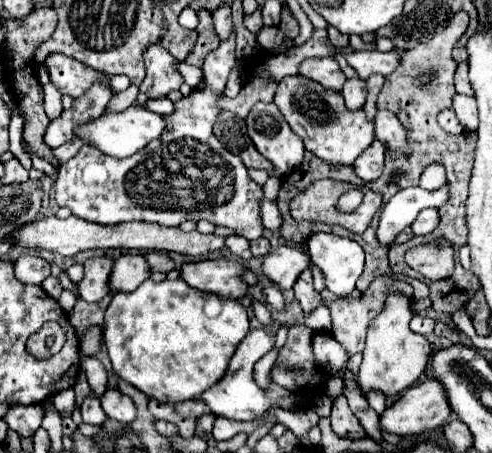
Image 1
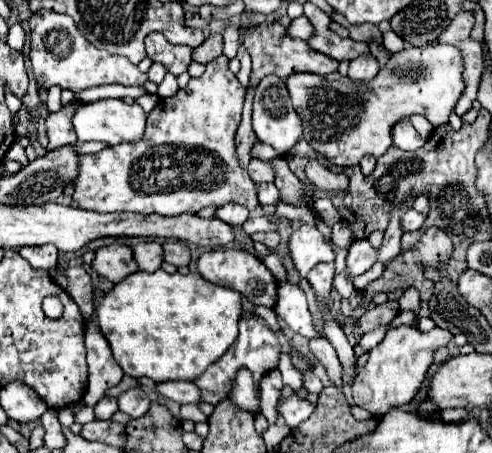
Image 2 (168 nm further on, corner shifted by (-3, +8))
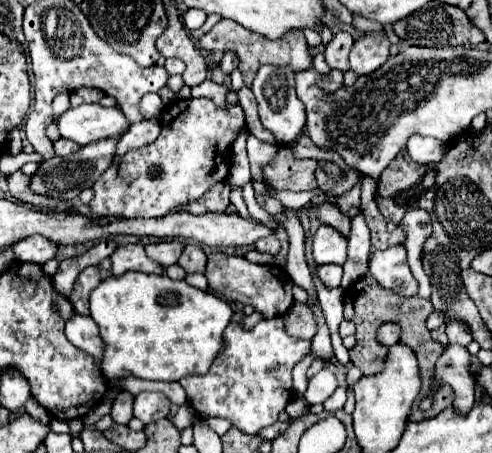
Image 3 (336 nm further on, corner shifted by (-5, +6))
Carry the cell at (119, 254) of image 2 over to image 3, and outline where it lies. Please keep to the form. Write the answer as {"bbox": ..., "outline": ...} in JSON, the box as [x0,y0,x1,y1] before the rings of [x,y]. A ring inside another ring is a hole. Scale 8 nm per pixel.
{"bbox":[110,244,164,276],"outline":[[[124,244],[118,246],[114,250],[114,254],[110,256],[112,262],[112,276],[122,276],[128,270],[136,270],[136,272],[146,272],[146,274],[160,274],[164,272],[164,268],[156,262],[152,262],[146,254],[144,254],[144,246],[142,244]]]}

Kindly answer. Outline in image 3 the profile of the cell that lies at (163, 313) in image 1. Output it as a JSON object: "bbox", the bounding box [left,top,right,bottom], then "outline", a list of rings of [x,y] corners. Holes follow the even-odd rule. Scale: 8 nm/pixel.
{"bbox":[90,272,232,382],"outline":[[[128,272],[122,276],[110,276],[92,290],[90,316],[98,324],[106,344],[102,372],[108,378],[138,376],[144,380],[178,382],[184,376],[208,372],[208,366],[212,366],[224,348],[224,328],[232,318],[232,306],[212,292],[188,286],[184,280],[172,280],[164,274]]]}

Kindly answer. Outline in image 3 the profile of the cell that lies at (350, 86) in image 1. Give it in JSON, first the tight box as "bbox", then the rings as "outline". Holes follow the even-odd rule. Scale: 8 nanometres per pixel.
{"bbox":[350,34,390,76],"outline":[[[364,34],[356,40],[350,54],[350,68],[362,76],[378,70],[388,58],[390,42],[386,34]]]}

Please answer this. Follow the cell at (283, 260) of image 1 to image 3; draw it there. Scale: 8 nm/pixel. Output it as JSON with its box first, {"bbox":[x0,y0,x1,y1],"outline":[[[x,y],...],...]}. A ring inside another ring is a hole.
{"bbox":[312,226,348,266],"outline":[[[320,226],[312,238],[312,258],[316,266],[322,264],[340,264],[348,260],[346,238],[332,230],[330,226]]]}

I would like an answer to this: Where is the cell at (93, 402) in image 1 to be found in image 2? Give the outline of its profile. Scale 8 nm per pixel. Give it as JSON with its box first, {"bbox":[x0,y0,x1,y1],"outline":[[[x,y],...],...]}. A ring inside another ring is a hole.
{"bbox":[94,396,116,420],"outline":[[[104,396],[98,404],[96,404],[96,408],[94,408],[94,412],[96,412],[96,418],[98,420],[110,420],[114,414],[116,414],[116,398],[108,398],[108,396]]]}

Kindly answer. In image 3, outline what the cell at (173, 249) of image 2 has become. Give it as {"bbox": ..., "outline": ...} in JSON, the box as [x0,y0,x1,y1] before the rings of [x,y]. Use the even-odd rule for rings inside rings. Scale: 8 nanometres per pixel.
{"bbox":[178,244,206,274],"outline":[[[186,244],[184,252],[178,260],[178,264],[190,274],[190,272],[204,272],[206,268],[206,254],[196,244]]]}

